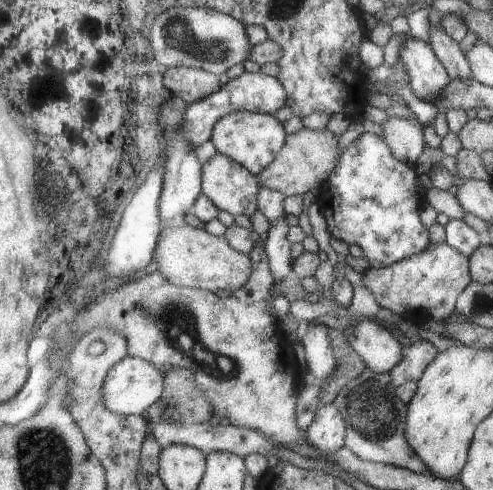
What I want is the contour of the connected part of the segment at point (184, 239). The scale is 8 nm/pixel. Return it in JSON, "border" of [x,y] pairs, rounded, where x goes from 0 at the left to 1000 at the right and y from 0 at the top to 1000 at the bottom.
{"border":[[[363,453],[359,465],[339,465],[331,469],[327,486],[323,486],[323,502],[318,502],[318,522],[314,522],[323,551],[335,559],[359,584],[379,584],[383,588],[404,588],[408,592],[424,592],[428,596],[452,596],[460,592],[475,598],[503,578],[511,561],[511,524],[465,498],[458,480],[434,480],[420,473],[414,465],[396,465],[385,459]]]}

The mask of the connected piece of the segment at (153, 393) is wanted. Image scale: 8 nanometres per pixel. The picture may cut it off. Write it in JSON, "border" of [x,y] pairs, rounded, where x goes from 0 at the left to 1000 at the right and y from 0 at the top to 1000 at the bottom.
{"border":[[[258,724],[221,757],[213,776],[211,820],[221,837],[245,847],[296,847],[296,841],[333,806],[335,767],[314,743],[282,729]]]}

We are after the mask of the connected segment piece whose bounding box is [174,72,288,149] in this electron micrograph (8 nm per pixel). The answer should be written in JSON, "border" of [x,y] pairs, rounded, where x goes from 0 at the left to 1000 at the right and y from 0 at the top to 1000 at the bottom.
{"border":[[[497,147],[487,159],[452,171],[432,194],[381,216],[353,273],[369,280],[387,304],[396,304],[430,282],[440,249],[460,233],[481,224],[556,233],[582,214],[582,204],[582,188],[564,157],[538,155],[525,147],[517,151]]]}

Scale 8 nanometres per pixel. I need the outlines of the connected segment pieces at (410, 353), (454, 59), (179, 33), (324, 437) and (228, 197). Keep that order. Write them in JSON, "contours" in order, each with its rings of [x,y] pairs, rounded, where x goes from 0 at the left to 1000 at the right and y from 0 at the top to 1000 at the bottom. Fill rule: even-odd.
{"contours":[[[[838,694],[838,702],[819,708],[817,735],[791,759],[797,784],[811,790],[830,778],[852,778],[892,716],[868,694]]],[[[874,49],[874,86],[878,102],[903,133],[917,163],[947,163],[959,159],[955,129],[947,122],[945,108],[935,106],[931,86],[923,86],[899,53]]],[[[359,8],[318,37],[310,53],[310,98],[331,141],[400,139],[450,157],[469,135],[501,122],[509,108],[513,92],[505,88],[497,55],[471,31]]],[[[671,820],[663,829],[645,833],[639,857],[621,880],[627,898],[643,914],[659,922],[684,922],[702,910],[704,871],[698,845],[680,829],[680,820]]],[[[442,312],[414,335],[410,343],[410,376],[412,394],[432,408],[444,429],[456,429],[475,443],[489,441],[489,437],[509,443],[527,424],[523,398],[529,380],[523,359],[513,357],[495,337],[483,335],[465,318]]]]}

